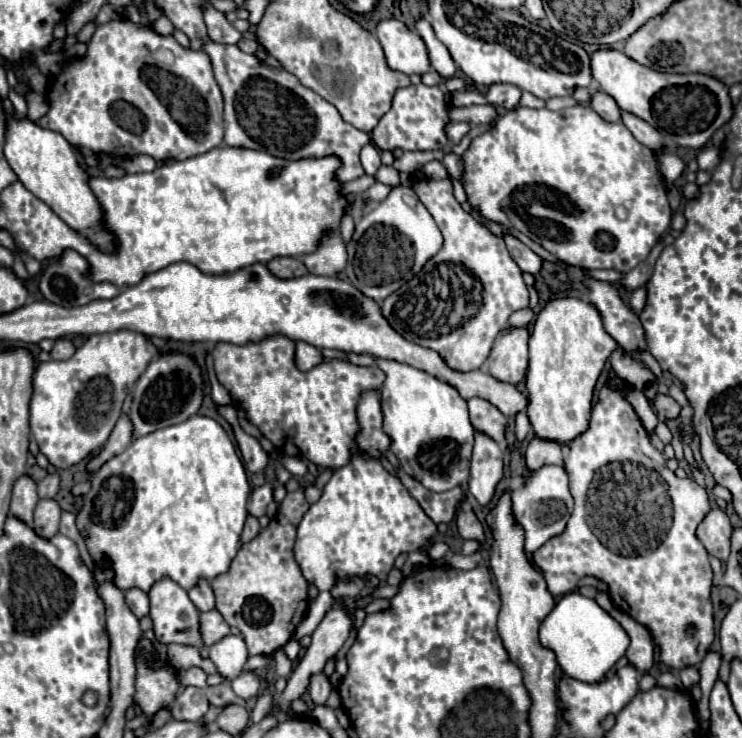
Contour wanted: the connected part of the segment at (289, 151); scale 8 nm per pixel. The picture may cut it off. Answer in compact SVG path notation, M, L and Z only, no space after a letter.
M208 41L204 51L212 59L214 77L224 95L224 143L228 147L266 151L282 159L318 159L324 155L336 155L342 161L336 171L338 181L352 181L364 175L360 165L360 149L370 143L372 137L370 133L358 131L344 123L332 103L320 99L320 95L304 87L292 73L268 67L256 55L244 53L238 45Z

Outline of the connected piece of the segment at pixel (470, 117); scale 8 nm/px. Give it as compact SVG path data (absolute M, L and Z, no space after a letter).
M470 105L470 107L464 107L464 109L450 107L448 117L450 121L468 121L468 123L482 125L482 123L494 121L498 117L498 113L492 105Z

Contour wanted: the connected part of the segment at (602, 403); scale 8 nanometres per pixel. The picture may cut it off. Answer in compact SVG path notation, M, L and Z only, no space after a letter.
M610 381L604 383L598 393L598 401L592 407L588 429L568 443L564 467L570 481L570 493L574 497L574 511L566 531L534 553L534 565L538 559L538 569L546 577L548 591L554 597L572 593L576 589L576 581L586 575L604 581L614 605L650 629L654 643L660 645L662 661L670 667L682 669L686 665L698 665L714 639L710 555L704 551L700 539L696 539L696 527L702 523L704 515L708 515L712 503L706 489L702 489L694 479L678 479L666 467L664 455L650 443L646 429L626 399L628 389L628 385L614 387Z

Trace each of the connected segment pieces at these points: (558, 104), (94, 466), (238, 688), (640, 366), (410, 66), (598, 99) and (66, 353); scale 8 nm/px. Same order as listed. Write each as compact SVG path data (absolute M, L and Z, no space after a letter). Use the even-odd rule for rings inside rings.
M554 97L554 99L546 101L546 107L552 111L560 111L560 109L574 107L574 105L578 105L578 101L574 97Z
M120 417L116 427L112 429L112 435L108 437L106 445L102 447L102 451L98 455L94 455L88 463L86 463L86 475L94 475L108 459L120 455L128 445L132 443L132 423L128 417Z
M250 671L250 673L242 673L236 679L232 679L230 685L232 685L232 689L234 689L234 693L238 697L250 699L250 697L254 697L258 693L258 689L260 689L262 683L260 683L260 677Z
M616 349L610 355L610 363L612 363L612 371L624 379L628 385L636 387L636 389L646 389L650 385L650 401L658 395L658 383L656 377L652 375L652 371L638 359L632 359L626 351Z
M384 19L376 25L378 41L384 49L386 63L392 71L400 71L406 75L426 73L430 71L428 51L420 35L410 31L398 19Z
M596 91L596 95L592 97L592 109L602 117L602 119L608 119L610 123L618 123L620 121L620 107L618 103L604 91Z
M56 339L54 341L54 347L50 351L50 357L52 359L70 359L74 355L76 347L72 345L70 339Z

